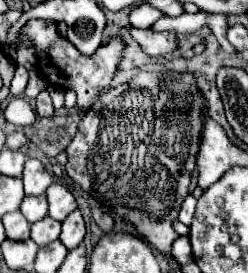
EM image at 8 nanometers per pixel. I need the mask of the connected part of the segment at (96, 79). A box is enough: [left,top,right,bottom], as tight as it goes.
[16,19,126,111]

